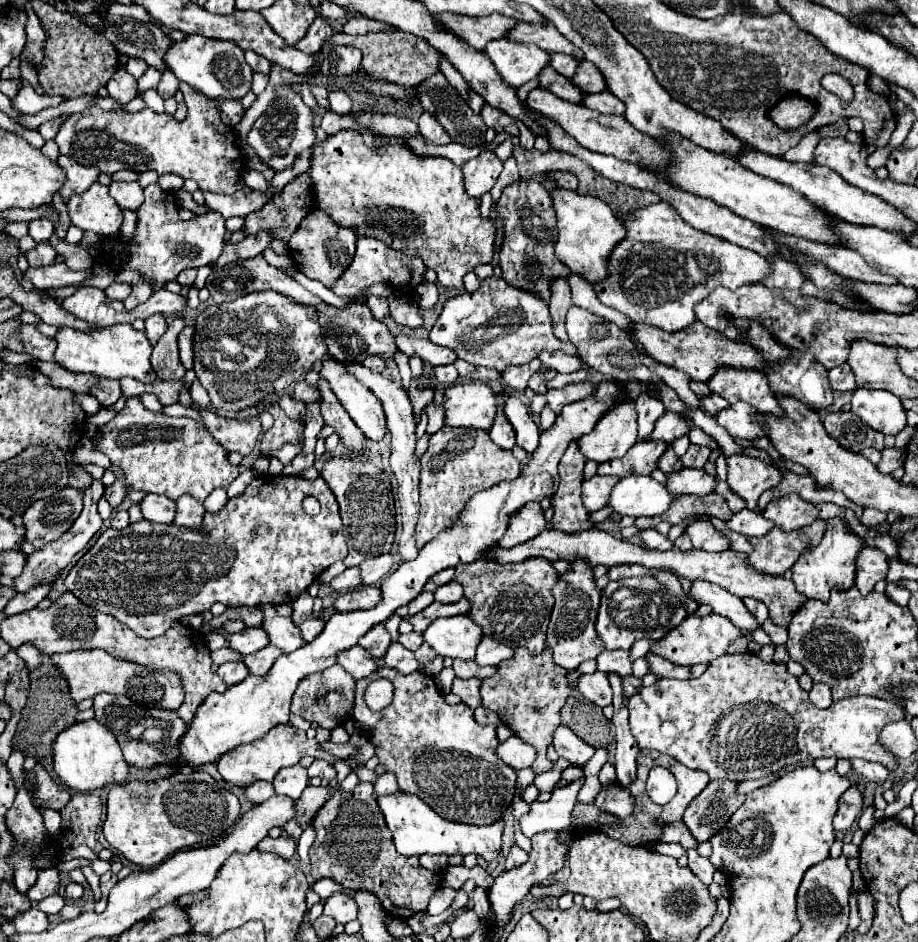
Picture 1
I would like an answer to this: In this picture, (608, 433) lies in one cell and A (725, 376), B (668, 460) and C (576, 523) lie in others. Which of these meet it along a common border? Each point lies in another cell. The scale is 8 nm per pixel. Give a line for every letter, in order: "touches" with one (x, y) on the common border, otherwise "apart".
A: apart
B: apart
C: touches (581, 452)

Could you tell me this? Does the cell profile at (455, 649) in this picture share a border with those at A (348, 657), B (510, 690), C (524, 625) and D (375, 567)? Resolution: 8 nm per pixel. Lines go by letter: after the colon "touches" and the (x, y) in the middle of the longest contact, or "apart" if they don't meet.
A: apart
B: apart
C: touches (476, 624)
D: apart

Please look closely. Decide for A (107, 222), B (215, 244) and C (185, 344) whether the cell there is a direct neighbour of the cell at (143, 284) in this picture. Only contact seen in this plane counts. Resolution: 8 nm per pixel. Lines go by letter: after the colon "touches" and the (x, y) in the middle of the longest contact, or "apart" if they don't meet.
A: apart
B: touches (142, 274)
C: apart

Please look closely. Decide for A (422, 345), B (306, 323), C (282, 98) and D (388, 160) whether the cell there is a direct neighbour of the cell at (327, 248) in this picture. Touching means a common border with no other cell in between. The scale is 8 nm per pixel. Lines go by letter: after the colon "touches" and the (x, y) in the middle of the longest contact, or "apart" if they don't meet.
A: apart
B: apart
C: apart
D: touches (337, 222)

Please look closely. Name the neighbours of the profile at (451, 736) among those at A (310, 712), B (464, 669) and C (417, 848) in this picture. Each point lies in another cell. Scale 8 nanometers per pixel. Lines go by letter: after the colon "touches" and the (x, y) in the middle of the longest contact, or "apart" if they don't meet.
A: touches (354, 698)
B: apart
C: touches (442, 816)

